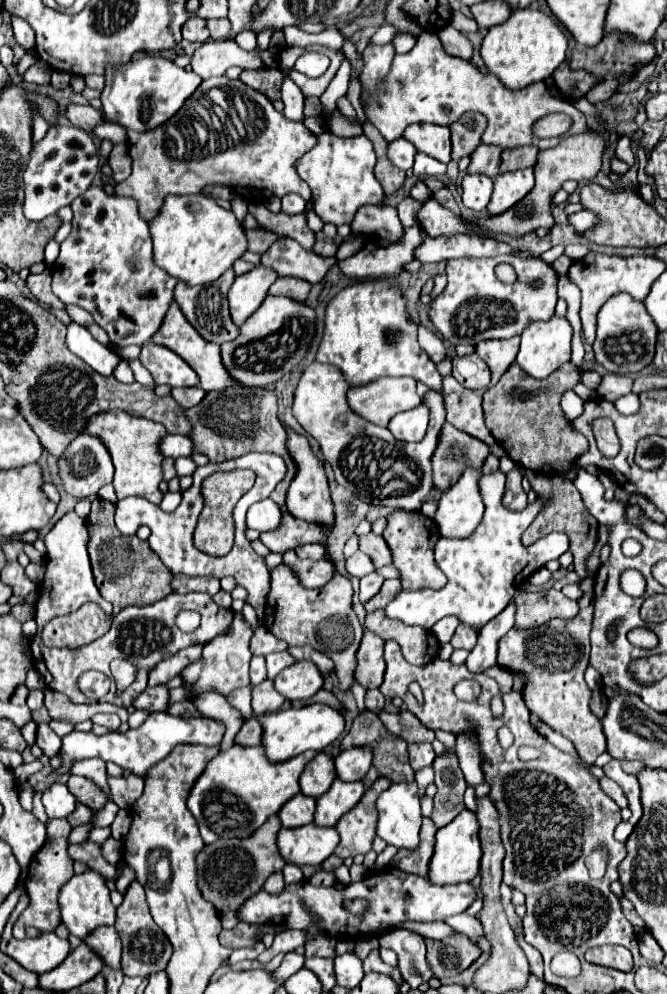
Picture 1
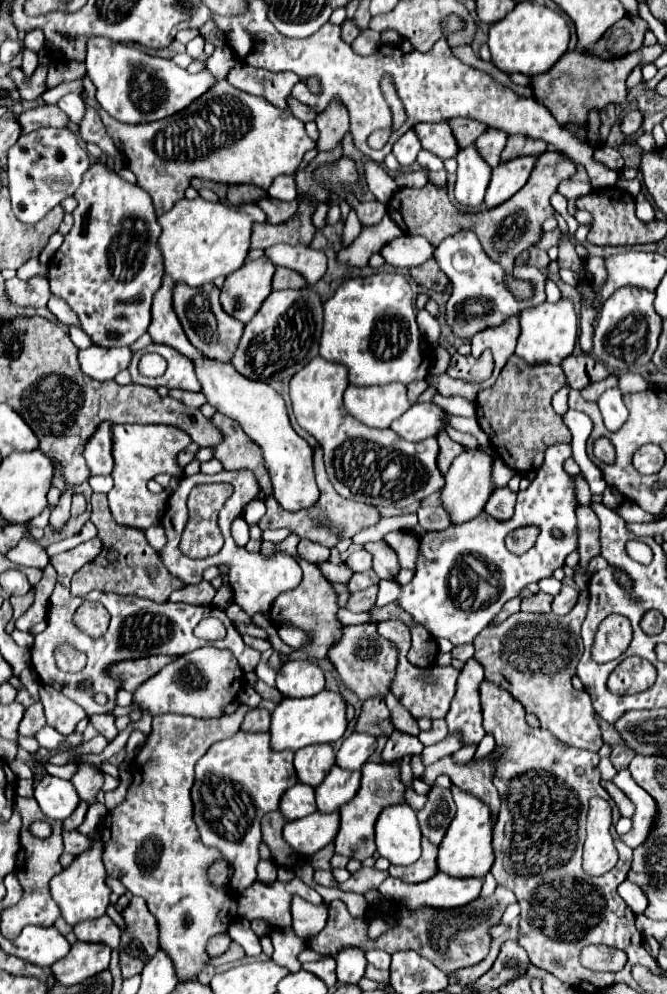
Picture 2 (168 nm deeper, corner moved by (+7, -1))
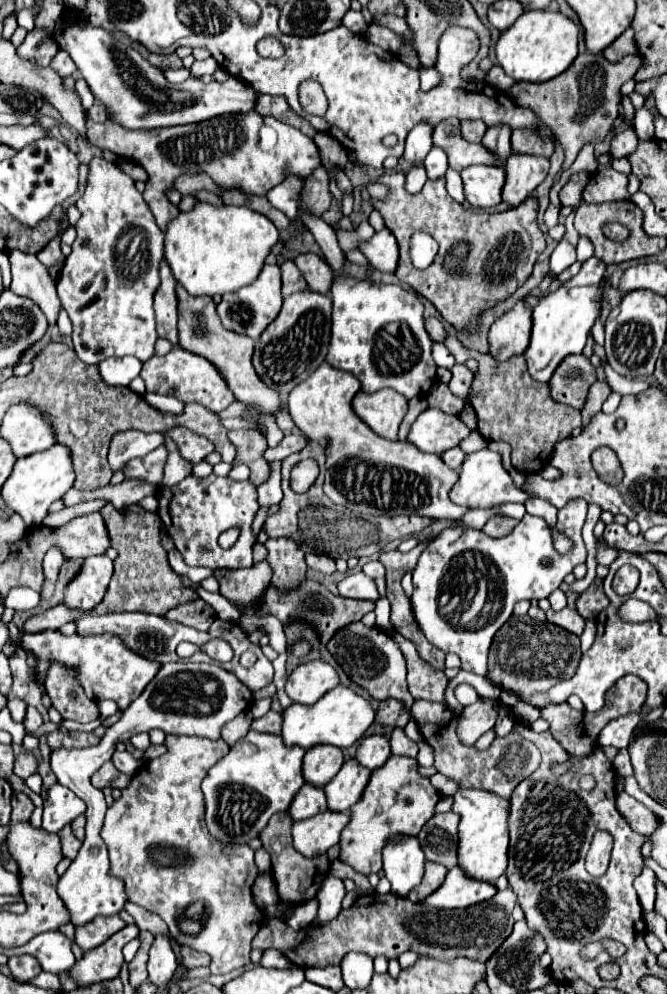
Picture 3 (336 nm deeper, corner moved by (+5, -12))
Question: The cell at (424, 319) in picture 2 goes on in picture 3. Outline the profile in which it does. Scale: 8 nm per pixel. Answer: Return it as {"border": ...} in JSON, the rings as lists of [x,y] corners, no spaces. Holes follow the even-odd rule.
{"border":[[[435,342],[435,346],[433,346],[433,358],[435,358],[435,364],[437,364],[437,366],[449,368],[449,370],[455,366],[453,354],[451,354],[443,344],[437,344],[437,342]]]}

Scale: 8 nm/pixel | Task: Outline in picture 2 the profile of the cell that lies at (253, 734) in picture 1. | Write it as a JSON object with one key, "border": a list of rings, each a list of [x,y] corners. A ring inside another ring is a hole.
{"border":[[[251,709],[245,715],[245,721],[241,723],[241,731],[269,731],[271,715],[267,709]]]}

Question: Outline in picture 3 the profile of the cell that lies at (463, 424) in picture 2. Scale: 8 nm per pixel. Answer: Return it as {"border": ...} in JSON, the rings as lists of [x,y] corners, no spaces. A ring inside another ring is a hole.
{"border":[[[427,408],[415,420],[409,442],[413,442],[423,452],[443,454],[449,448],[455,448],[461,440],[465,440],[471,430],[451,414],[445,414],[439,408]]]}

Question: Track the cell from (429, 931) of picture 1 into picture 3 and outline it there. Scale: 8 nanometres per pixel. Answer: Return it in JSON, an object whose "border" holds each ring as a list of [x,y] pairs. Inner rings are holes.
{"border":[[[265,950],[261,960],[259,960],[259,964],[265,966],[265,968],[281,968],[281,966],[285,968],[285,966],[291,966],[291,962],[277,950]]]}

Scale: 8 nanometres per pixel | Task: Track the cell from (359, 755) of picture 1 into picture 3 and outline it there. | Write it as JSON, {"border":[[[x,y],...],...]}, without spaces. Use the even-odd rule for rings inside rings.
{"border":[[[371,734],[359,742],[357,760],[369,770],[383,766],[389,756],[391,756],[391,746],[385,734]]]}

